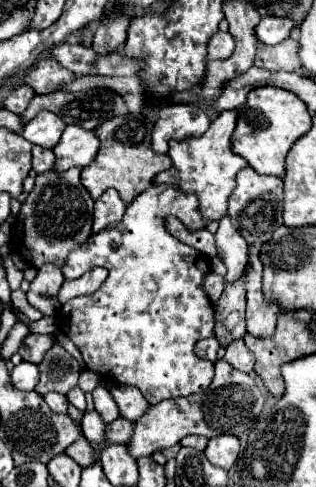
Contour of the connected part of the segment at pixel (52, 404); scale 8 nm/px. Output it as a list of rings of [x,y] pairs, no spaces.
[[[48,393],[48,395],[44,395],[44,401],[46,401],[48,407],[50,407],[52,411],[56,411],[56,413],[66,413],[66,409],[68,409],[68,399],[66,399],[66,395]]]

